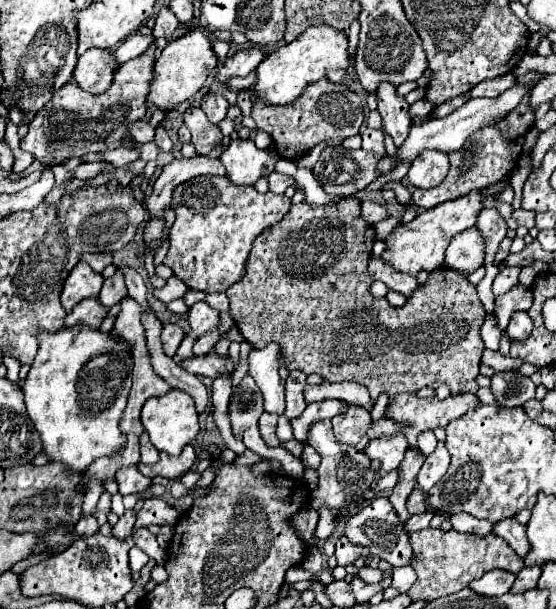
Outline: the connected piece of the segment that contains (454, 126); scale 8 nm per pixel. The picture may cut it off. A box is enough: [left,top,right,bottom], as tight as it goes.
[377,81,531,175]

